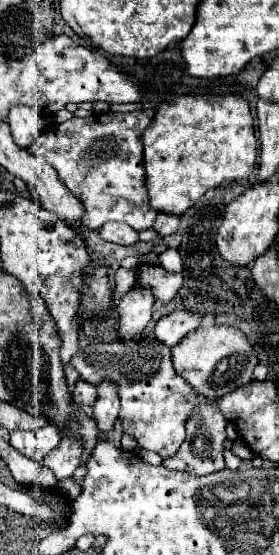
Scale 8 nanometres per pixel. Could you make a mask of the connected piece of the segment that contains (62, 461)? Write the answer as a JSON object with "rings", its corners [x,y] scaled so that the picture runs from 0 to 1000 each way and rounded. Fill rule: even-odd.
{"rings":[[[237,787],[237,795],[215,795],[215,802],[165,820],[151,838],[186,845],[201,867],[244,863],[280,841],[280,816],[294,816],[294,802],[272,802],[272,798],[280,798],[272,787],[258,791]]]}

